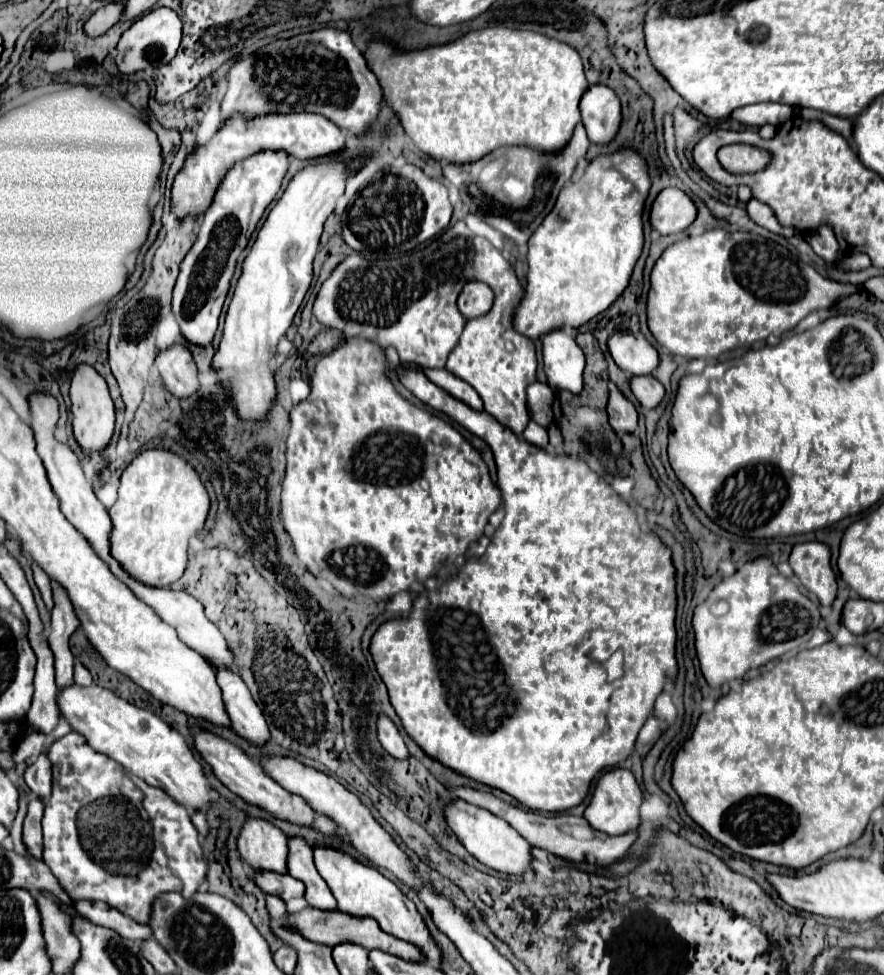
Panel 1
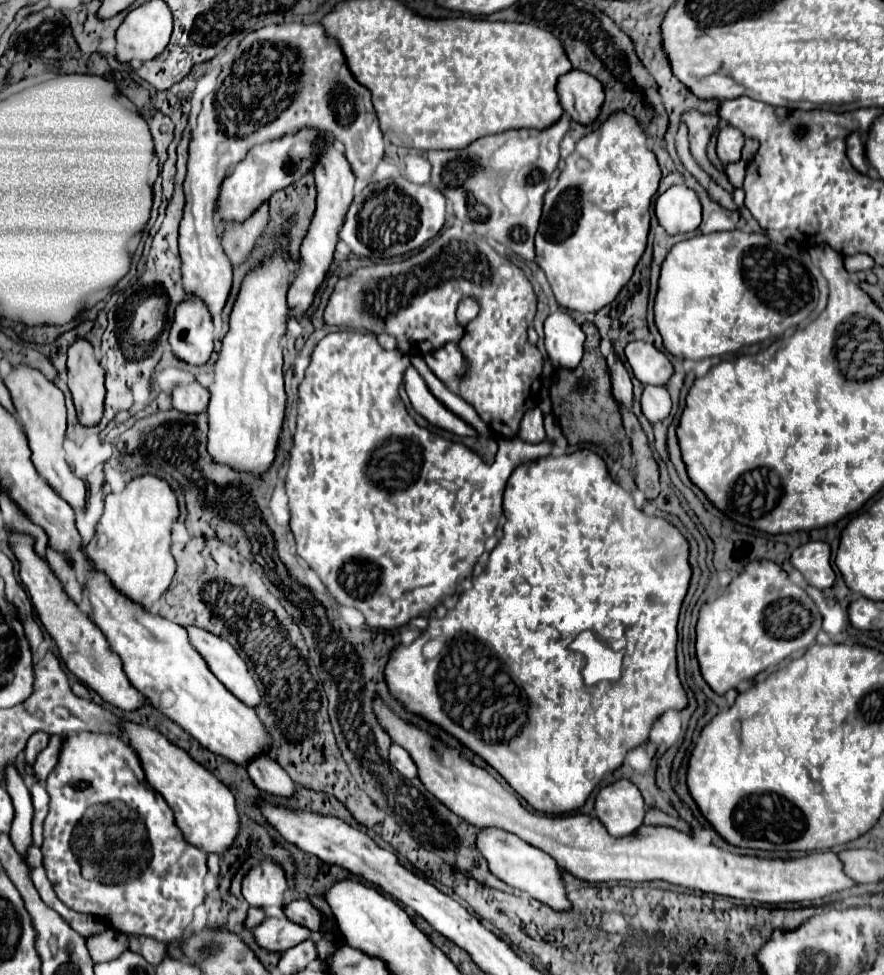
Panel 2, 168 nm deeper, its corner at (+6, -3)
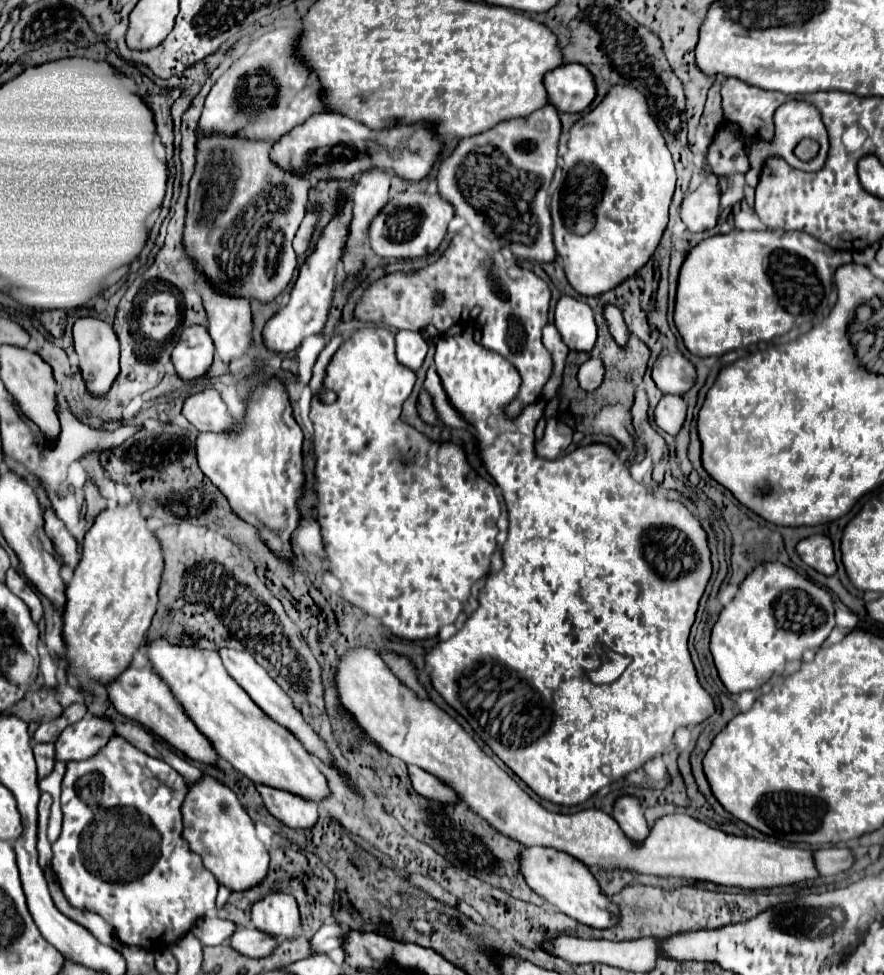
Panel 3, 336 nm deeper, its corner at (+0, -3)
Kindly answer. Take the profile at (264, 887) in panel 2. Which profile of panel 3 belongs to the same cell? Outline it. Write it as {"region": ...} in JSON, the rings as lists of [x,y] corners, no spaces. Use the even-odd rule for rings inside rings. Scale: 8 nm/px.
{"region":[[[268,894],[252,906],[252,922],[272,938],[292,940],[300,928],[298,904],[288,894]]]}

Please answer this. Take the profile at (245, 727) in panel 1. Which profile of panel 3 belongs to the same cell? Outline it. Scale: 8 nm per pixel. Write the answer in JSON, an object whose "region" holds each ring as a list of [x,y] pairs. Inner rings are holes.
{"region":[[[262,784],[258,786],[258,792],[264,800],[266,810],[276,820],[286,824],[288,828],[294,828],[294,830],[314,828],[314,824],[318,820],[318,804],[316,802],[308,802],[290,792],[268,788]]]}

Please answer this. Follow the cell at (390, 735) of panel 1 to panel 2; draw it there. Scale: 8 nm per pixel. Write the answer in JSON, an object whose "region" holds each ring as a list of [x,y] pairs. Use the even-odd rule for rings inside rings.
{"region":[[[398,744],[390,746],[390,764],[406,778],[416,776],[416,764],[412,762],[410,754],[406,750],[402,750],[402,746],[398,746]]]}

